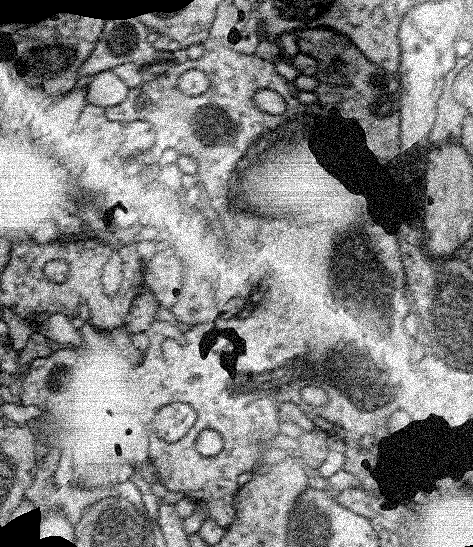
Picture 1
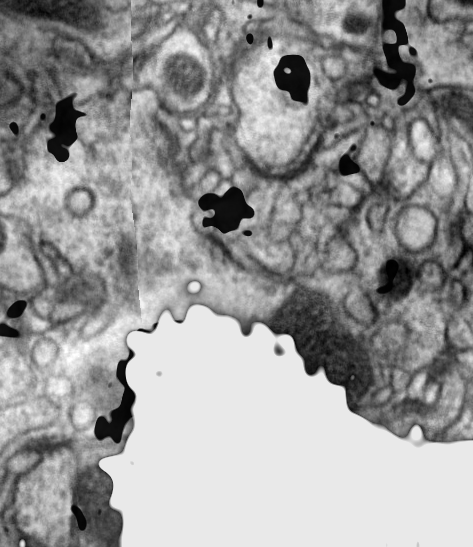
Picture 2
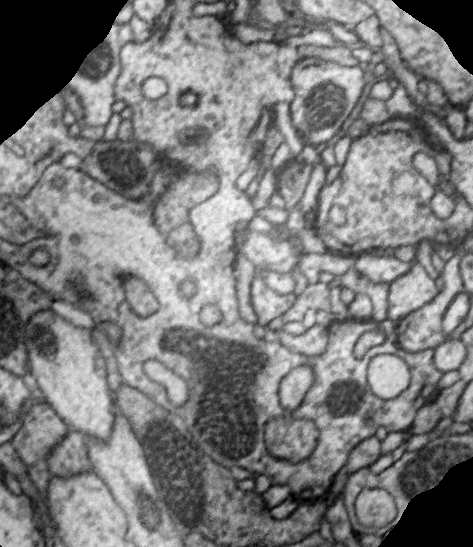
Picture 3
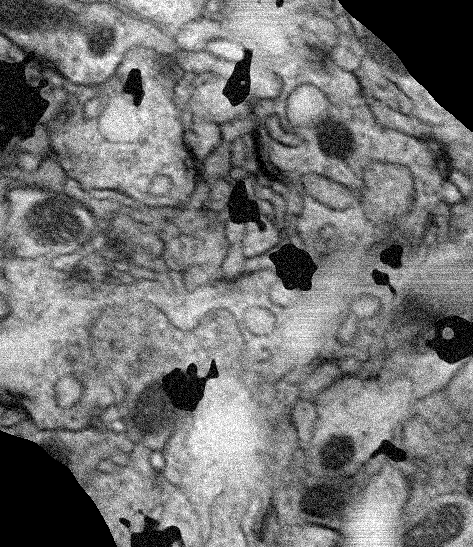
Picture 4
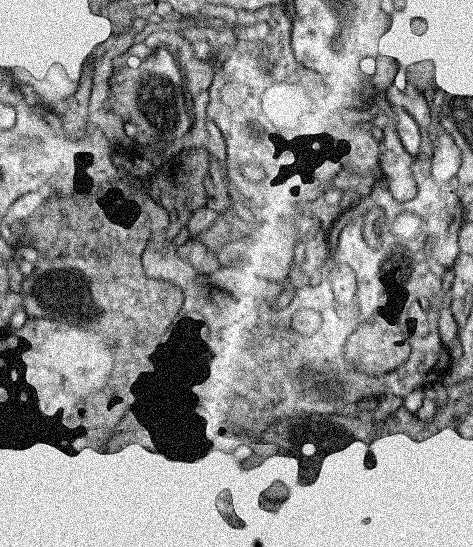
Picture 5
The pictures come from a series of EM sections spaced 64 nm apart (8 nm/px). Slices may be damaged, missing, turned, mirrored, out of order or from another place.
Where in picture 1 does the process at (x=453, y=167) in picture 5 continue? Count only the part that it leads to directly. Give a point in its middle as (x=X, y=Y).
(x=105, y=89)

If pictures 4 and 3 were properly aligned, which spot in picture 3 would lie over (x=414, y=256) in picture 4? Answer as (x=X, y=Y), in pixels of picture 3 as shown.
(x=219, y=451)

